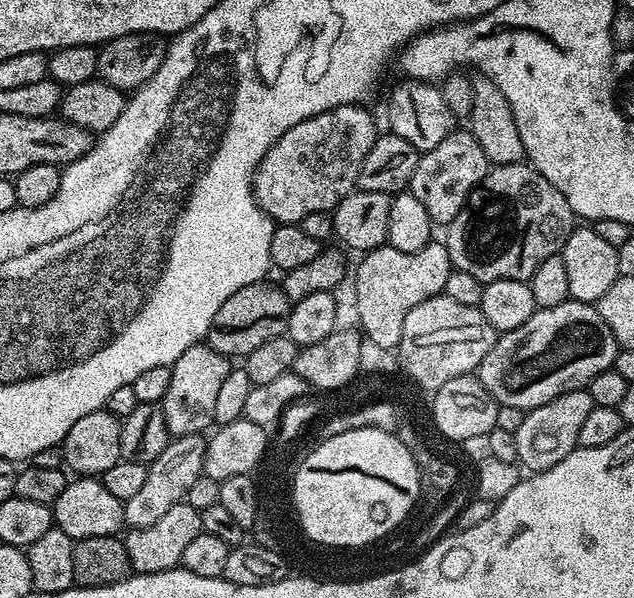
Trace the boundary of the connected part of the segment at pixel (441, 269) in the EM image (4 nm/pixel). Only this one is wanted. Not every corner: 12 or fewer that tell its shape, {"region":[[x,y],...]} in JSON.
{"region":[[387,246],[354,269],[367,343],[395,349],[418,302],[441,295],[448,246]]}

